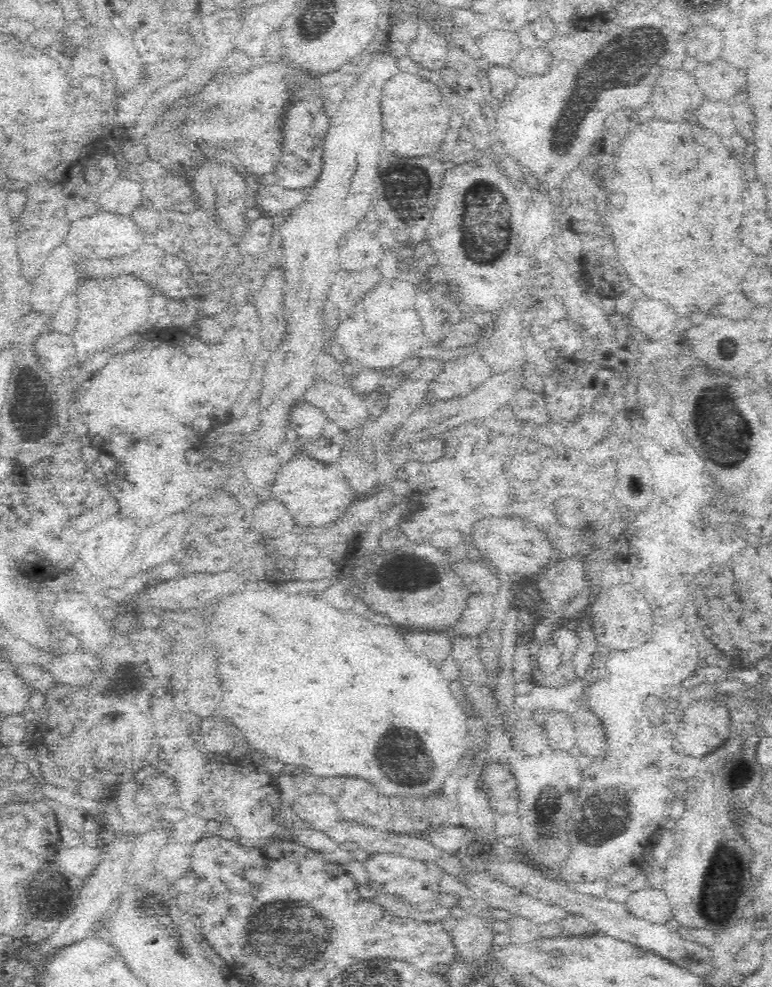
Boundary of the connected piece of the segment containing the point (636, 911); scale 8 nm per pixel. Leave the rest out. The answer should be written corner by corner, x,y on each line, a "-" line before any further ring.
635,887
628,894
621,896
621,899
632,917
650,924
668,925
670,907
662,890
643,892

